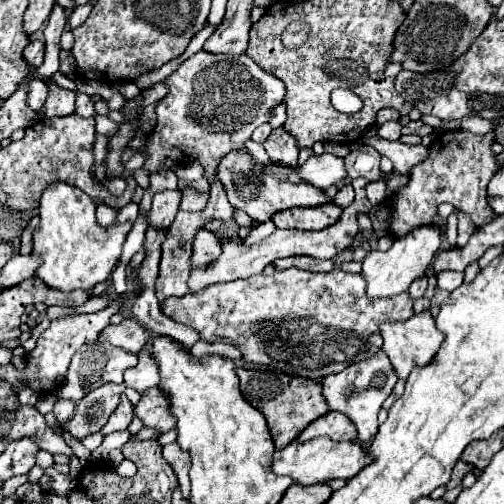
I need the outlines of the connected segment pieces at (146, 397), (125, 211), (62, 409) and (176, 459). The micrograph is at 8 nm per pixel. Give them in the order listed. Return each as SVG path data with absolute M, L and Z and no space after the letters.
M151 387L143 393L139 405L135 405L135 415L141 417L147 427L153 427L161 433L167 433L171 427L175 427L169 397L165 397L165 393L159 387Z
M55 181L51 185L47 185L43 197L41 197L41 205L39 205L39 217L41 217L41 223L39 223L39 229L33 233L33 255L37 257L43 257L43 265L37 269L35 275L41 275L41 279L51 287L51 289L59 289L59 291L75 291L75 289L83 289L83 291L91 291L97 283L105 281L113 267L119 263L119 257L121 257L121 247L125 243L125 237L127 233L131 231L135 219L137 219L137 203L129 203L125 205L123 209L119 209L117 213L117 221L109 227L101 227L97 223L97 217L95 217L95 211L97 211L97 205L95 201L83 193L81 189L69 185L69 183L63 183L63 181Z
M57 399L55 409L53 409L53 413L55 413L57 421L61 421L61 425L65 425L69 421L69 417L73 417L73 411L75 411L75 401L71 401L71 399Z
M167 443L163 447L163 457L165 461L173 467L173 471L179 477L179 489L183 493L185 499L189 499L189 491L191 491L191 483L189 483L189 453L185 453L177 443Z

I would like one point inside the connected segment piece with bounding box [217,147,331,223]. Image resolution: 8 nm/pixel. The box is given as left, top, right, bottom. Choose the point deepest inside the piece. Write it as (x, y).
(261, 191)

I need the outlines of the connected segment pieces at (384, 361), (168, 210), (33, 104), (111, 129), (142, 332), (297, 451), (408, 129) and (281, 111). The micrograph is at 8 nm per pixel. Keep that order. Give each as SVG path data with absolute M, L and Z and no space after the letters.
M379 351L371 359L353 363L347 369L343 369L341 373L325 377L323 379L323 395L333 411L345 413L355 423L357 433L359 433L359 441L367 443L377 433L377 427L379 427L377 413L381 409L381 403L391 395L395 383L397 383L395 369L393 369L389 357L383 351Z
M181 189L155 193L153 195L153 207L149 211L149 225L167 229L173 223L177 211L179 211L181 197L183 197L183 191Z
M31 79L29 81L29 95L27 95L27 103L33 111L39 111L41 105L47 99L47 83L43 83L41 79Z
M97 115L95 117L97 121L97 133L103 133L103 135L113 135L117 131L117 123L113 123L109 117L103 117L103 115Z
M123 319L119 325L107 325L99 335L99 341L109 341L125 351L141 351L151 339L149 329L145 329L135 319Z
M317 437L305 443L293 441L287 447L275 451L273 457L273 473L275 475L287 475L299 485L315 485L325 483L331 479L351 479L355 477L363 467L367 467L373 459L367 453L367 447L363 447L357 441L331 441L329 437Z
M411 121L411 123L407 123L407 125L403 127L403 133L405 133L405 135L407 135L407 133L413 133L413 135L419 135L419 137L425 137L425 135L433 133L433 129L431 129L429 125L425 125L423 121Z
M285 103L277 105L273 111L271 111L271 119L269 119L269 125L275 129L275 127L283 127L287 115L285 115Z

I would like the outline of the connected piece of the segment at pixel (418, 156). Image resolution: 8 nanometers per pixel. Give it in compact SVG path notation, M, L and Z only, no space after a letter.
M369 135L369 137L363 139L363 143L371 145L375 151L389 157L393 161L395 171L399 171L401 175L407 175L411 171L411 167L425 161L425 157L429 155L427 147L423 147L423 145L407 145L407 143L401 143L401 141L385 141L379 135Z

